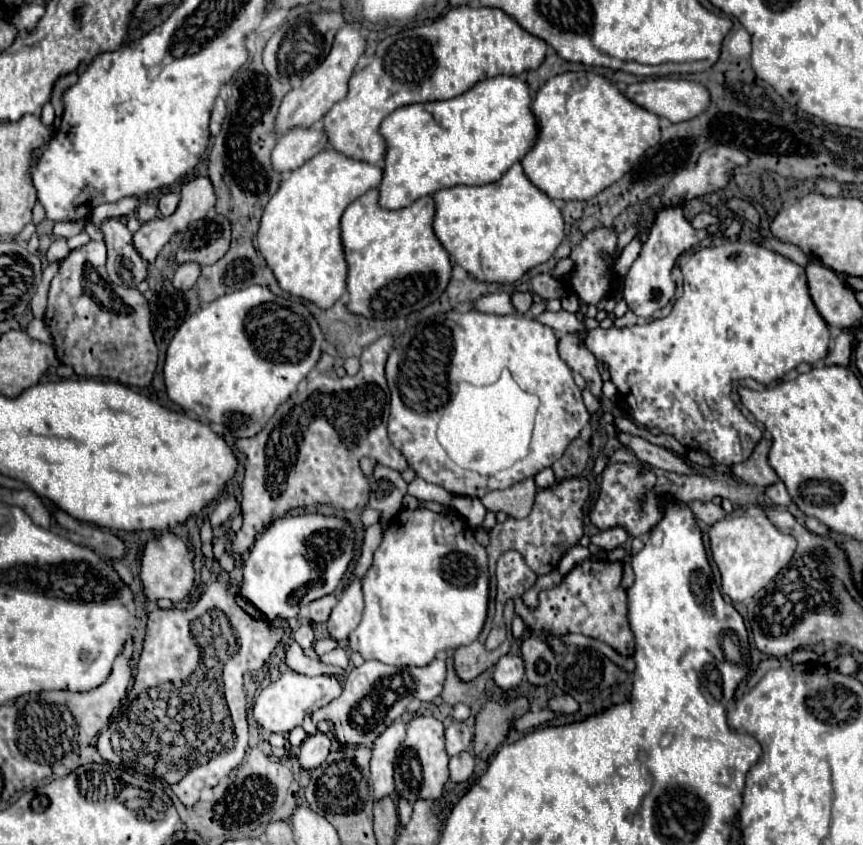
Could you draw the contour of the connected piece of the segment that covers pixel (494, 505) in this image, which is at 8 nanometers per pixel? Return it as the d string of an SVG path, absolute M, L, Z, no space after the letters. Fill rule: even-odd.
M526 477L506 491L490 491L488 495L482 497L482 503L490 511L496 513L504 511L514 519L524 519L534 505L534 497L536 497L534 477Z

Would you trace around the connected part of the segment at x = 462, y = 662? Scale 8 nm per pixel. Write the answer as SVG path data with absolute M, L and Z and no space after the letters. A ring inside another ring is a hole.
M484 633L480 639L476 639L474 643L470 643L468 647L458 647L456 655L454 655L454 667L456 673L462 681L472 681L476 679L482 671L484 671L484 661L486 661L486 669L492 667L502 655L506 653L506 649L496 649L496 651L486 651L484 649Z

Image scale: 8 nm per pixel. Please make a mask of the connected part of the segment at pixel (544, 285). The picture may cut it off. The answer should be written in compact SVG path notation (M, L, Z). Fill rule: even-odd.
M536 275L530 279L530 289L540 295L542 299L560 299L564 289L558 281L552 279L552 275Z

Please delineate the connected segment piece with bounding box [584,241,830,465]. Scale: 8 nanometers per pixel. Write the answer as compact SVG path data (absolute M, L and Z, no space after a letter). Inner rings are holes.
M726 241L722 243L720 247L706 247L706 249L700 249L696 251L694 255L688 257L686 265L682 265L682 275L684 275L684 295L674 303L672 307L672 313L668 317L662 317L662 319L656 319L656 321L650 321L646 325L634 325L634 327L624 327L624 329L616 329L616 327L610 327L610 329L592 329L588 331L588 337L584 341L584 345L592 351L592 355L606 363L608 365L608 371L610 371L610 377L612 377L612 383L618 387L618 393L620 397L626 401L626 405L630 407L632 411L632 417L638 425L644 425L648 429L652 427L658 427L662 433L668 433L672 437L676 437L676 441L680 441L684 447L688 449L702 449L706 451L718 465L734 465L734 463L742 463L746 461L756 443L762 439L762 431L752 423L748 421L740 409L736 409L734 401L732 401L732 383L736 379L744 379L744 377L752 377L756 379L758 383L772 383L776 379L782 379L788 371L796 369L800 363L818 363L826 357L828 353L828 343L830 343L830 327L828 323L822 319L822 315L818 313L812 297L810 297L810 291L808 291L808 283L806 283L806 269L790 259L786 259L784 255L776 253L776 251L770 251L762 245L754 245L754 243L742 243L742 241Z

